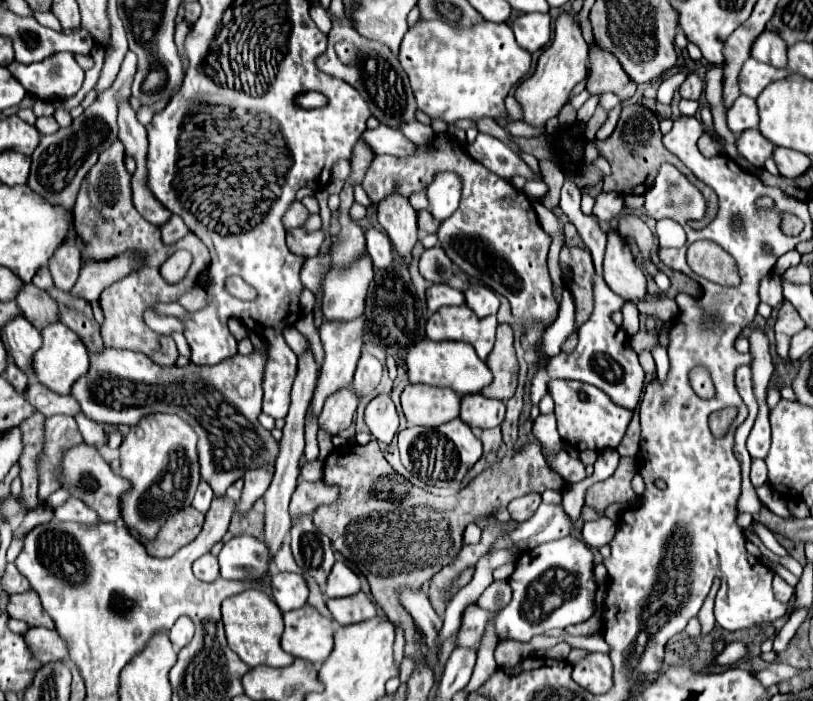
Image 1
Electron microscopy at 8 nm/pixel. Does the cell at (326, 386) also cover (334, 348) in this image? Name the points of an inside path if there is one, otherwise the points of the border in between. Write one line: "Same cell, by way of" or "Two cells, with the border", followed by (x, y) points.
Same cell, by way of (333, 367)

